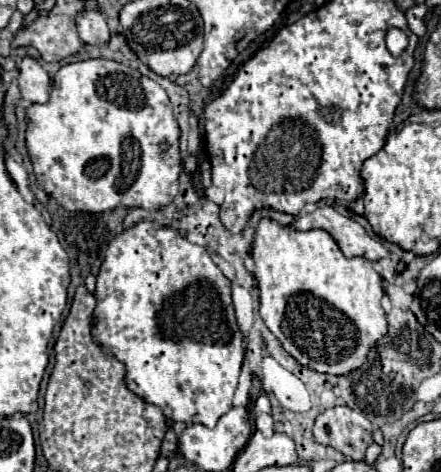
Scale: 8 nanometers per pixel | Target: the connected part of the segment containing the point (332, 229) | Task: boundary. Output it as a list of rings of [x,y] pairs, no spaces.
[[[331,206],[317,208],[309,214],[297,216],[295,222],[293,222],[293,228],[295,230],[321,228],[321,230],[329,232],[347,258],[361,256],[361,258],[367,258],[367,260],[375,262],[375,260],[389,254],[379,240],[371,238],[365,232],[365,228],[361,224],[357,224],[353,218],[347,218],[347,216],[339,214]]]

